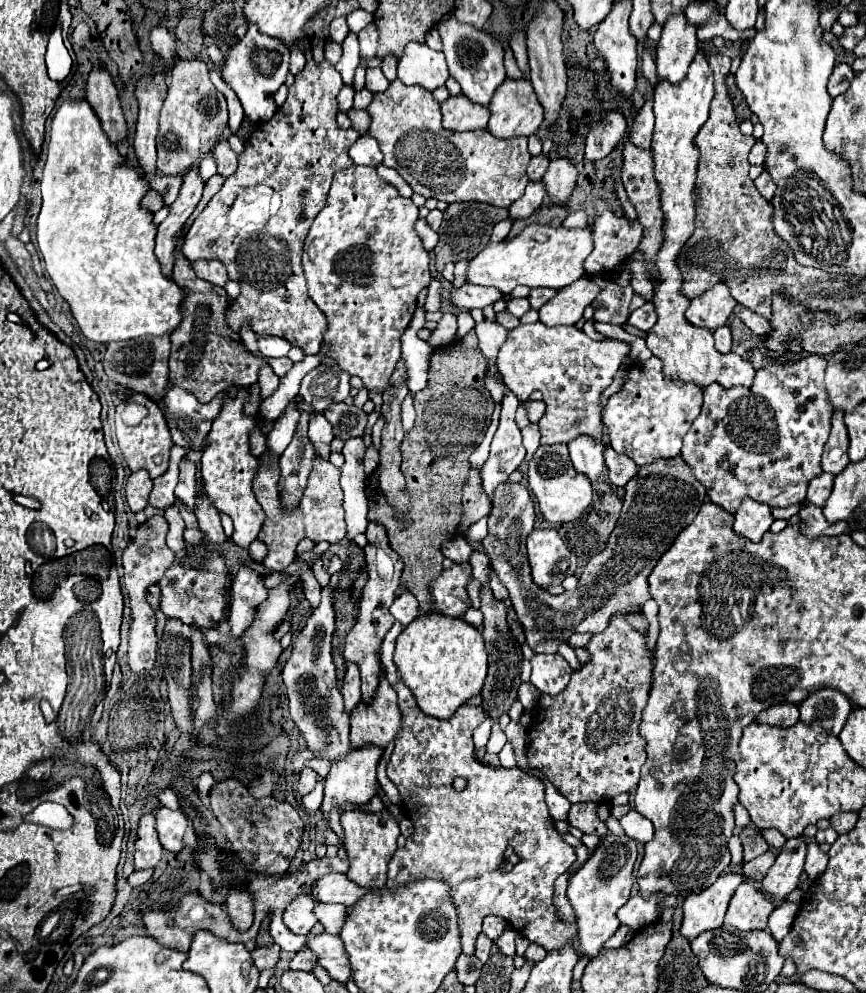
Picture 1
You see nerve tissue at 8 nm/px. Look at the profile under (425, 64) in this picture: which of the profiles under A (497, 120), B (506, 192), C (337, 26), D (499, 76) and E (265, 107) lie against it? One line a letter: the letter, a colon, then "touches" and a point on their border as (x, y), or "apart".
A: apart
B: touches (414, 84)
C: apart
D: touches (446, 63)
E: apart

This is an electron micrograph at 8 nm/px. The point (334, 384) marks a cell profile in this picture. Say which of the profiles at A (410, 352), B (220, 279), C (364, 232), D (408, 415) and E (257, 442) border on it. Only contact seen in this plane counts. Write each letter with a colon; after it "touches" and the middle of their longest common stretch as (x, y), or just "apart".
A: apart
B: apart
C: touches (307, 374)
D: apart
E: apart

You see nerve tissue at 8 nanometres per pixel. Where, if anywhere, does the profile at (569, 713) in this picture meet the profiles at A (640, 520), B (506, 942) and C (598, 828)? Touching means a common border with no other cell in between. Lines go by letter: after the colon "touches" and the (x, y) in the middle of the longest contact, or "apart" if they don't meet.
A: touches (614, 616)
B: apart
C: touches (585, 801)

